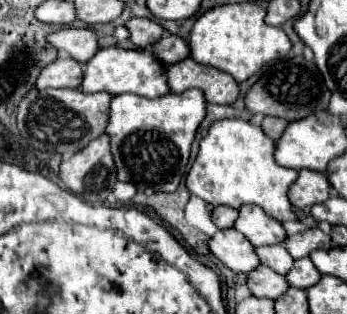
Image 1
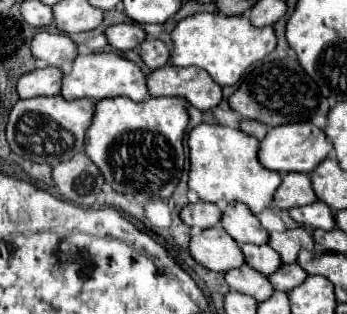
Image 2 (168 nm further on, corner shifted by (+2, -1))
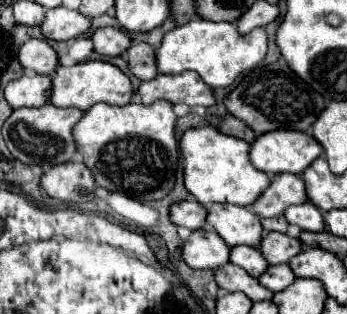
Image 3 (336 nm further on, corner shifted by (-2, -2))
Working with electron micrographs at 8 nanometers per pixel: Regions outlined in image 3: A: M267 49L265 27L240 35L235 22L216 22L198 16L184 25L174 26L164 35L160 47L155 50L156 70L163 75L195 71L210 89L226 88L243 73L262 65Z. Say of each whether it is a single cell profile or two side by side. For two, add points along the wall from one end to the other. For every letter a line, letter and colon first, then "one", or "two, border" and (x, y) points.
A: one

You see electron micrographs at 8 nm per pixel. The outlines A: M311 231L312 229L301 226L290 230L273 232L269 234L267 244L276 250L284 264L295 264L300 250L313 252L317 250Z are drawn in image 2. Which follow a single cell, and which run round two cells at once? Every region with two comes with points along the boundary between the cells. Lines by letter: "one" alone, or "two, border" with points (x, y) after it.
A: one

